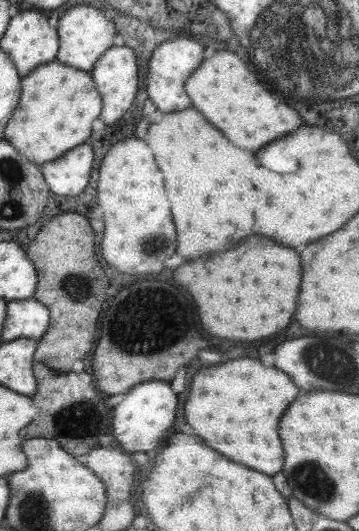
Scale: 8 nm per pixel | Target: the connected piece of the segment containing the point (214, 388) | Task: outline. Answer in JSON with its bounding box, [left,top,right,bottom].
[185,358,299,477]

